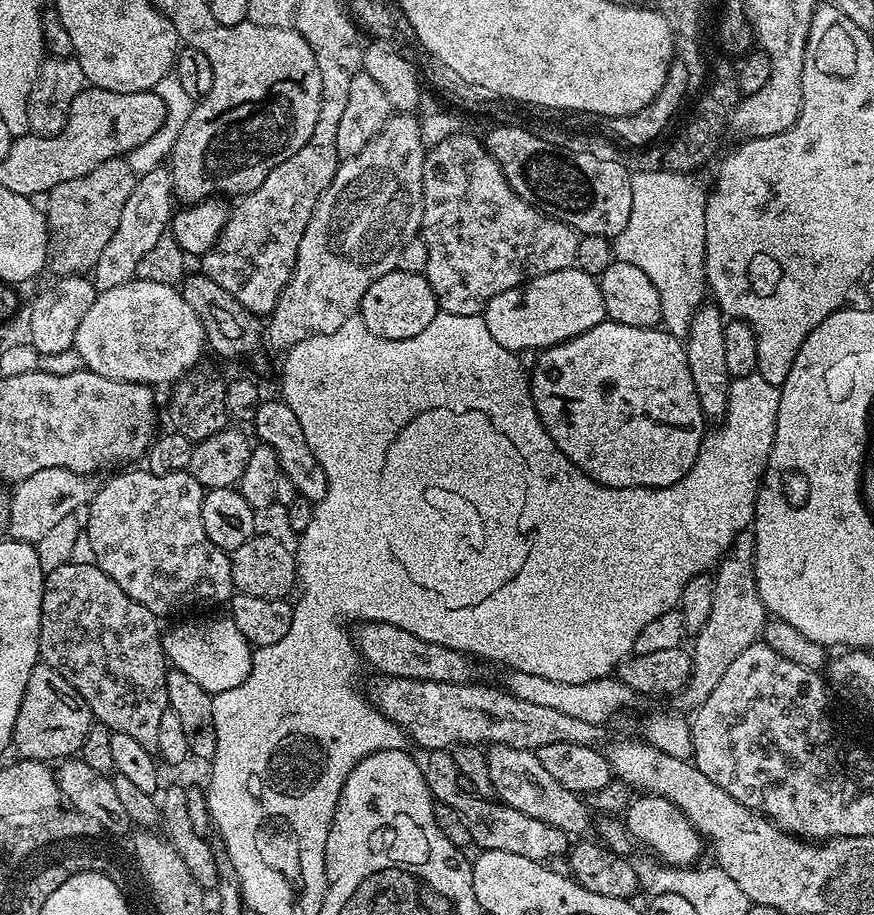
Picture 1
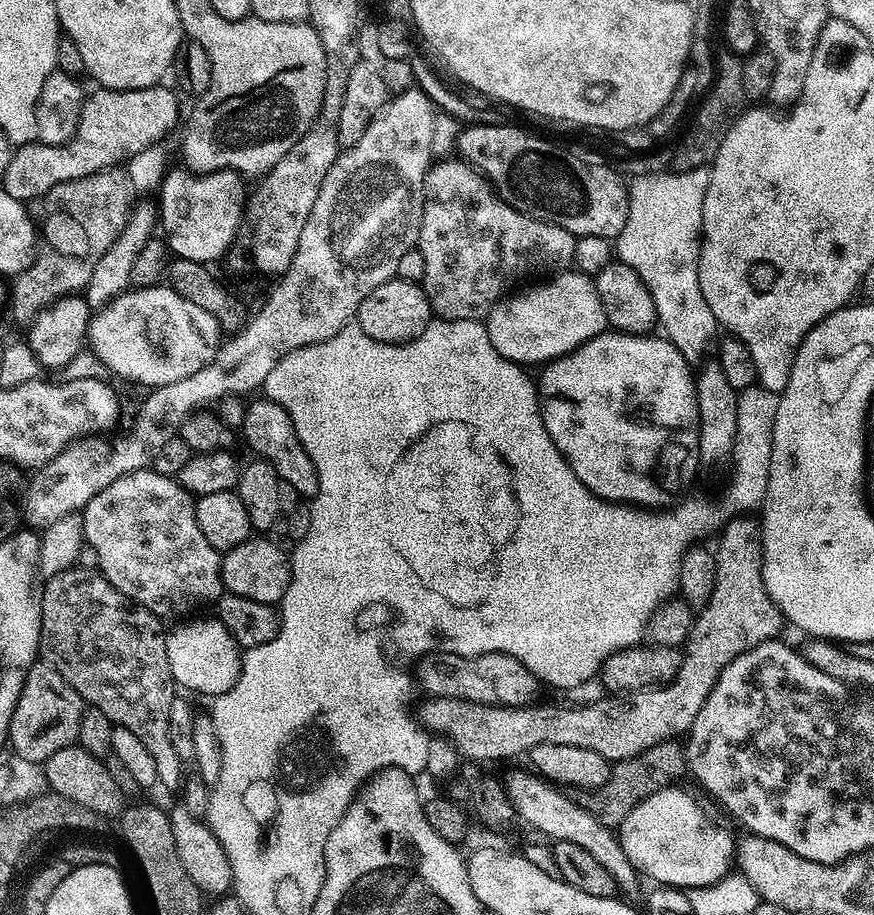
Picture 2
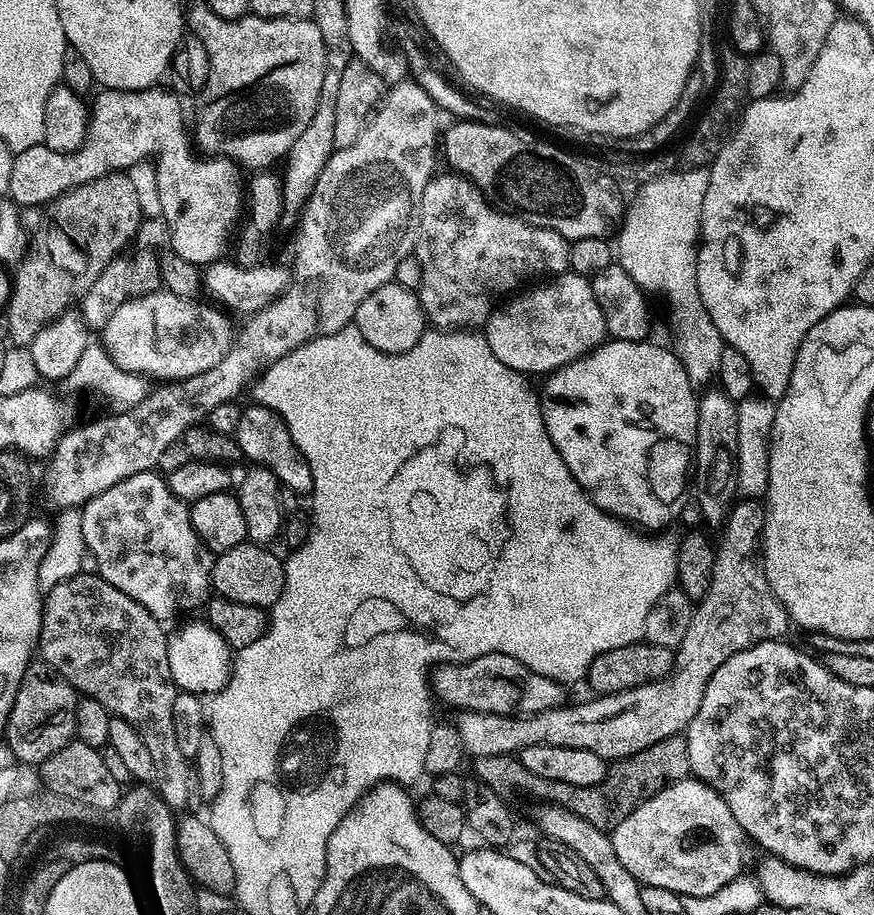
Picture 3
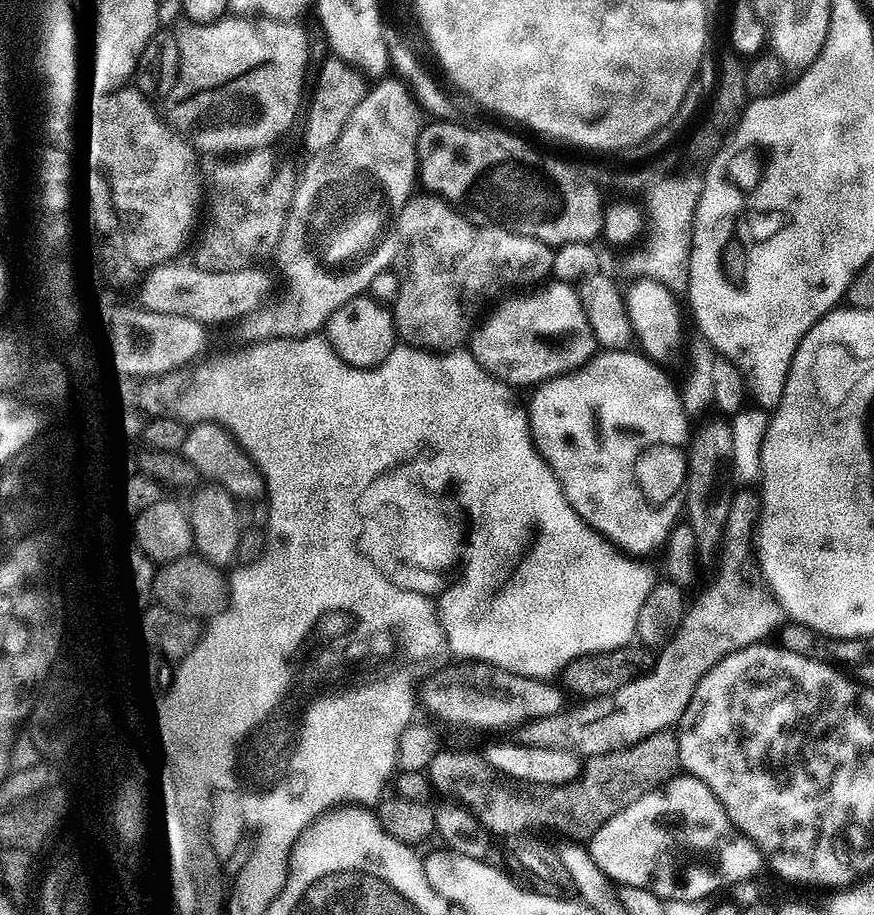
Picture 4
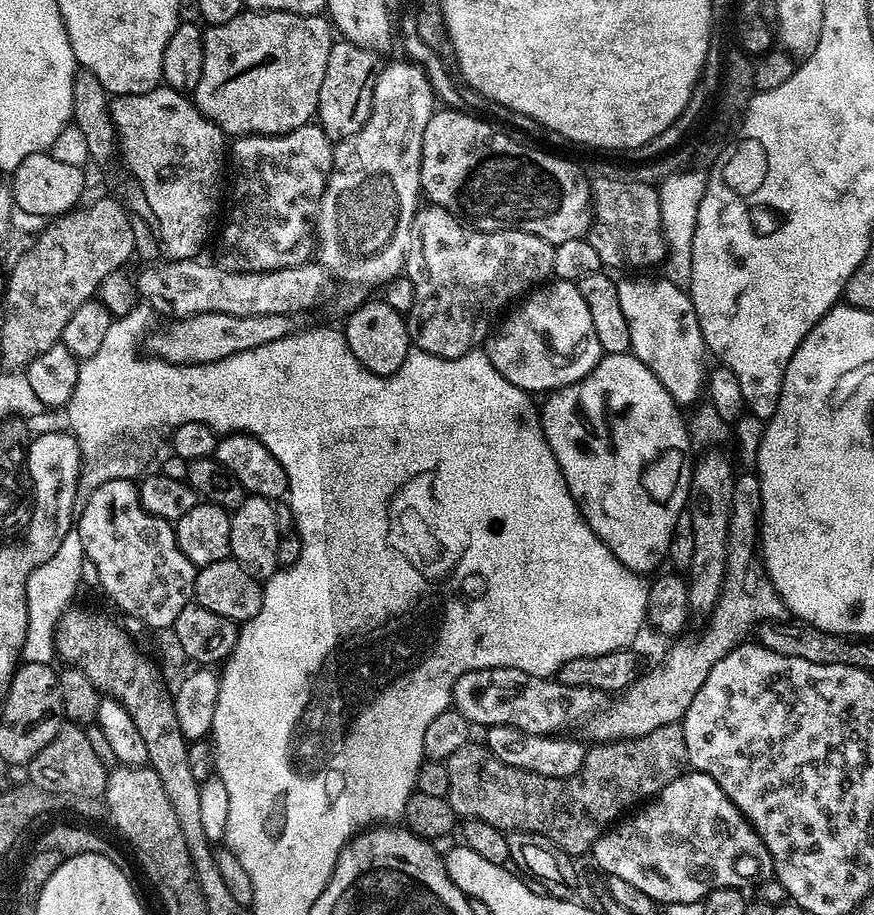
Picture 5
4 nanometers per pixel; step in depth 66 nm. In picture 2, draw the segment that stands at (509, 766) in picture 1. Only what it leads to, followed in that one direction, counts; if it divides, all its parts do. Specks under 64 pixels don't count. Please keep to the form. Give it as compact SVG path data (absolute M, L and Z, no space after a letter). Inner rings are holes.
M514 770L507 778L504 778L507 797L510 798L512 810L517 819L521 819L534 829L552 837L553 841L568 841L578 844L592 854L596 862L613 875L617 889L621 893L634 893L638 888L640 876L635 865L632 865L626 858L617 833L605 826L604 823L599 822L598 818L590 814L583 803L578 804L570 800L565 791L548 783L535 771L526 770Z

